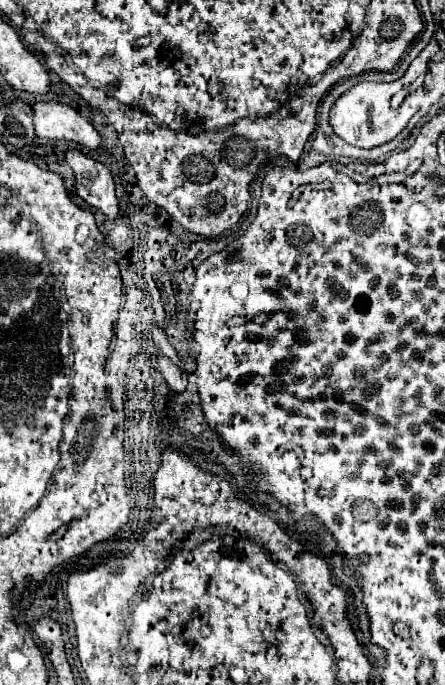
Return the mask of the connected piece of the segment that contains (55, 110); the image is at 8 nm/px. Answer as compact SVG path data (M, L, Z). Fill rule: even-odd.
M36 102L32 106L34 126L40 138L72 140L86 148L100 144L100 134L72 106L60 102Z

